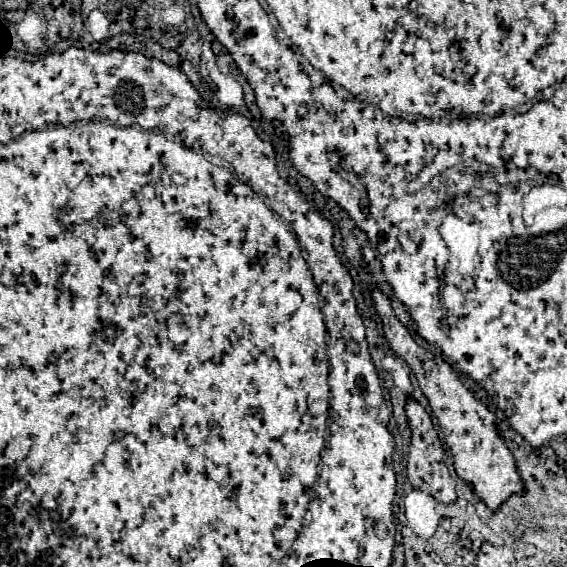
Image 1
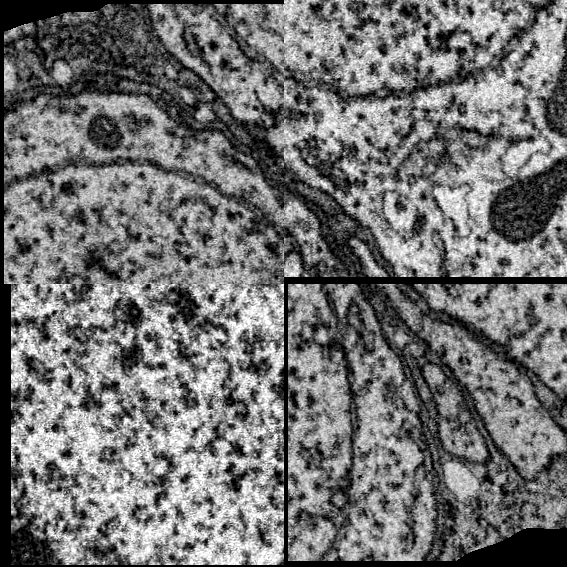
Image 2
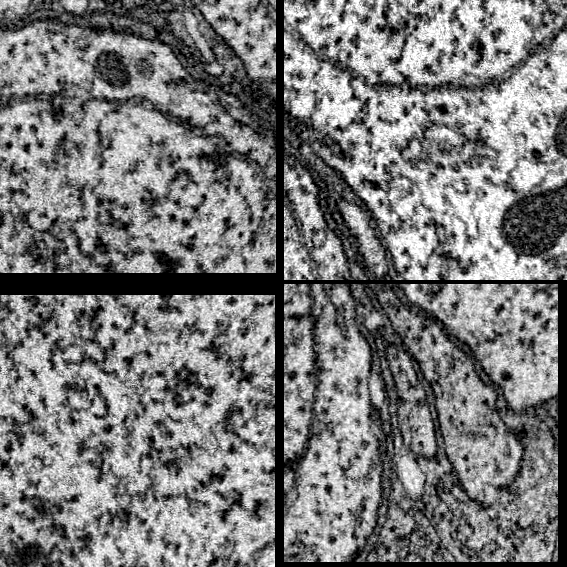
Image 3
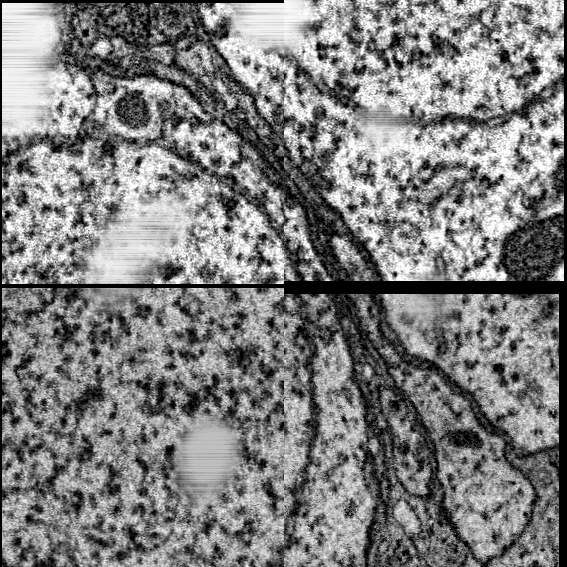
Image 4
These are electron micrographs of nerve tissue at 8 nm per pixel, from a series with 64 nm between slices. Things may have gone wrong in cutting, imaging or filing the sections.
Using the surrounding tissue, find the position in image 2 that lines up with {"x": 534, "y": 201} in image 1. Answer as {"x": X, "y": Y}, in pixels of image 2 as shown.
{"x": 516, "y": 153}

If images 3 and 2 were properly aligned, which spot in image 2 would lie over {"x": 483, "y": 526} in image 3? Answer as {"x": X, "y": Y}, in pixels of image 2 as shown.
{"x": 545, "y": 514}

